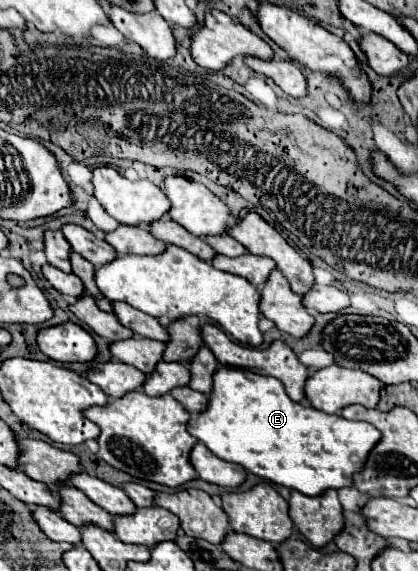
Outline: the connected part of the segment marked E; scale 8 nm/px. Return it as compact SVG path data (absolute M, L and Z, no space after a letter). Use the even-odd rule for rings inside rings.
M218 367L214 373L214 391L210 395L208 409L192 417L188 423L188 433L202 441L216 457L236 463L246 471L288 489L296 489L308 497L322 495L326 489L342 489L354 485L354 473L364 469L364 463L382 439L380 431L364 421L348 421L340 415L328 415L310 407L308 403L294 403L284 385L274 377L260 377L252 371Z

